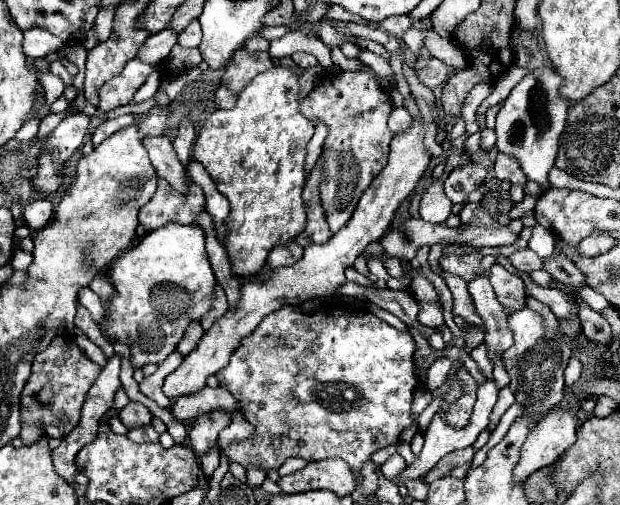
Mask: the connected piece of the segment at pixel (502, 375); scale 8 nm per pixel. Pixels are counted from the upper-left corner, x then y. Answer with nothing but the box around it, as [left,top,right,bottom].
[494,358,510,390]

